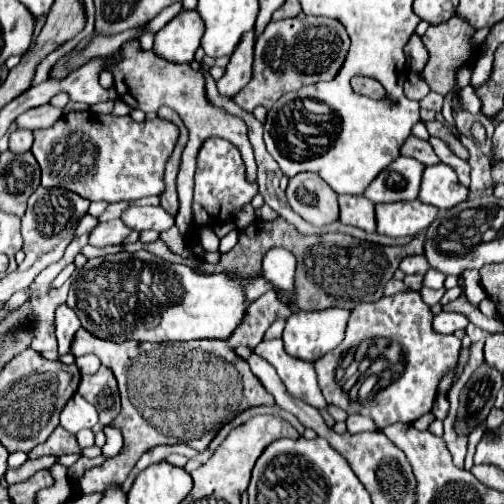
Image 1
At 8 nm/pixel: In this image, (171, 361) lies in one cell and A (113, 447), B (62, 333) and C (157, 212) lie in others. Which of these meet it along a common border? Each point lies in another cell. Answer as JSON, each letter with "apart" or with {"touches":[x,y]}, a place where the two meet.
{"A":{"touches":[122,437]},"B":{"touches":[73,338]},"C":"apart"}

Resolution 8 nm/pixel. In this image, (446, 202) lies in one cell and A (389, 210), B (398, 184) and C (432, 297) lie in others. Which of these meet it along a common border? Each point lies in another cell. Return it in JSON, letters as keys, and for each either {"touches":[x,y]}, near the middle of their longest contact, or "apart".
{"A":{"touches":[429,203]},"B":{"touches":[420,182]},"C":"apart"}

